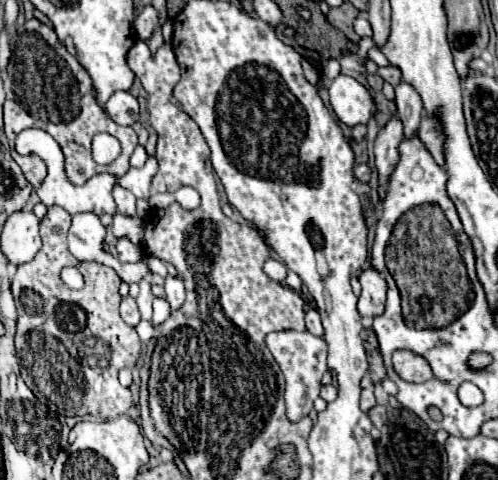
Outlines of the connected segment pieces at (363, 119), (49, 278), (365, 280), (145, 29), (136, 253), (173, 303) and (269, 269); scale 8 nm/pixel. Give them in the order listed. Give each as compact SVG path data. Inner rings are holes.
M339 74L329 86L329 100L341 122L347 126L367 124L373 112L369 90L351 76Z
M51 206L45 220L41 222L41 238L43 238L41 250L31 262L17 268L17 274L13 280L13 298L19 314L15 348L21 362L21 378L29 386L29 390L39 398L39 402L57 414L63 414L63 416L91 414L101 418L115 418L125 414L133 404L131 392L129 388L119 384L117 372L123 366L137 364L141 342L135 328L127 326L119 316L119 302L121 302L119 276L109 266L103 266L98 262L79 262L73 258L73 254L67 250L69 224L71 224L71 214L65 212L63 208ZM66 266L76 266L85 276L83 290L69 290L61 282L59 272Z
M367 268L361 272L359 282L363 286L363 292L359 296L359 314L371 318L379 316L385 310L385 296L387 296L385 280L377 270Z
M145 6L139 12L139 16L135 18L135 30L137 30L141 40L147 40L153 34L153 30L157 26L157 20L159 20L157 18L157 10L153 6Z
M125 238L118 239L117 254L121 262L137 262L137 260L143 256L141 248L135 246L135 244L131 244L131 242L125 240Z
M167 276L165 278L165 292L167 292L167 302L171 306L171 312L181 308L183 300L185 300L185 286L183 286L183 280L181 278L173 278L173 276Z
M271 258L271 260L265 262L265 272L267 272L269 278L273 278L275 282L281 282L281 284L287 278L287 268L279 260L275 260L275 258Z

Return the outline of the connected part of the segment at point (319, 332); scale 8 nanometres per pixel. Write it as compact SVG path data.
M309 310L305 314L305 324L307 324L307 330L315 336L323 336L323 326L321 326L321 318L319 318L319 312L315 310Z

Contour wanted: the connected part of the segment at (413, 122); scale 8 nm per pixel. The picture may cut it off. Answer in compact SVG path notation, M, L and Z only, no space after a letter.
M399 80L399 84L395 86L395 104L397 104L397 114L405 126L405 134L407 136L415 134L423 116L423 104L421 96L409 82Z

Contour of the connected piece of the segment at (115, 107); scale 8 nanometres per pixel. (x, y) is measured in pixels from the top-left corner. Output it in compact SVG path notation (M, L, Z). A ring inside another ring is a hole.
M115 92L105 104L105 110L121 126L131 126L139 118L139 102L129 92Z

